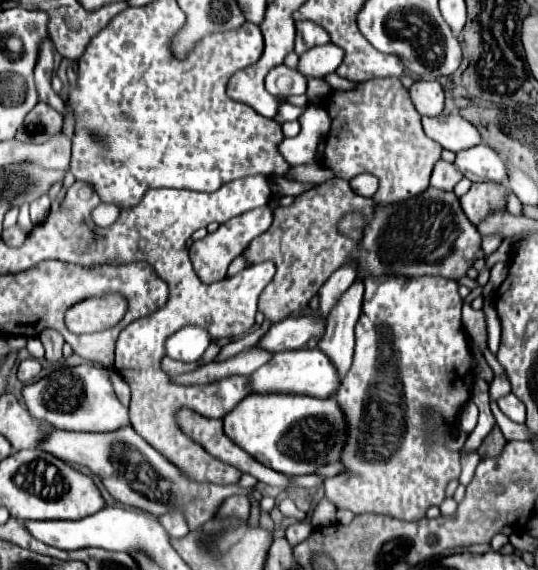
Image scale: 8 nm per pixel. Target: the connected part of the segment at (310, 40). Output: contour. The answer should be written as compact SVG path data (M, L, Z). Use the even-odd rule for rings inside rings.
M297 21L297 39L295 39L295 53L305 53L311 47L329 43L327 31L311 21Z

